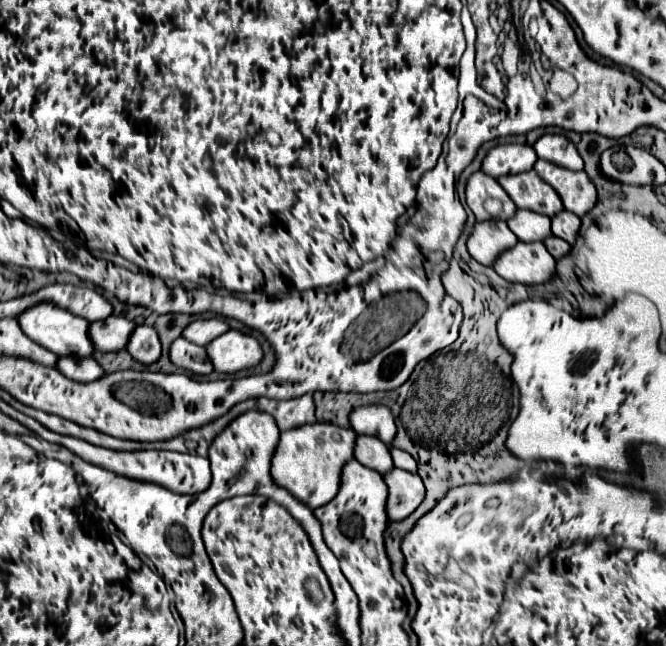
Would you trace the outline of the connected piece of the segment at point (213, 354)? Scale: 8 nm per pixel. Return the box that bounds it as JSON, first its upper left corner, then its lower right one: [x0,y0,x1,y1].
[207,331,263,373]

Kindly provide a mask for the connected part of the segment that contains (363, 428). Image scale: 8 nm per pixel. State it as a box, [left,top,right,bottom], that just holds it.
[351,405,395,445]

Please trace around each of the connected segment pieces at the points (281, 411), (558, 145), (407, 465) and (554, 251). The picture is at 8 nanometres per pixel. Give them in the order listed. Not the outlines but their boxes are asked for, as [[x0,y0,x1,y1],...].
[[269,395,317,431],[533,135,583,171],[391,449,417,473],[543,237,571,259]]

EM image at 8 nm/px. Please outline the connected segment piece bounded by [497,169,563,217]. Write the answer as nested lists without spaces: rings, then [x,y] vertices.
[[[533,169],[519,175],[503,175],[497,179],[519,209],[533,209],[547,217],[563,211],[563,201],[551,185],[547,185]]]

